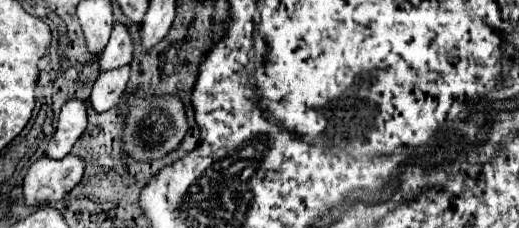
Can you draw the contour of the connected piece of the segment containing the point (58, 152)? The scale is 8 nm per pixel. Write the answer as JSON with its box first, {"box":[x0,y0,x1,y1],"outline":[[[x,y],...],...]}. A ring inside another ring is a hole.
{"box":[45,99,87,159],"outline":[[[69,99],[61,109],[57,131],[51,137],[45,155],[53,159],[65,157],[87,129],[87,123],[87,103],[83,99]]]}

